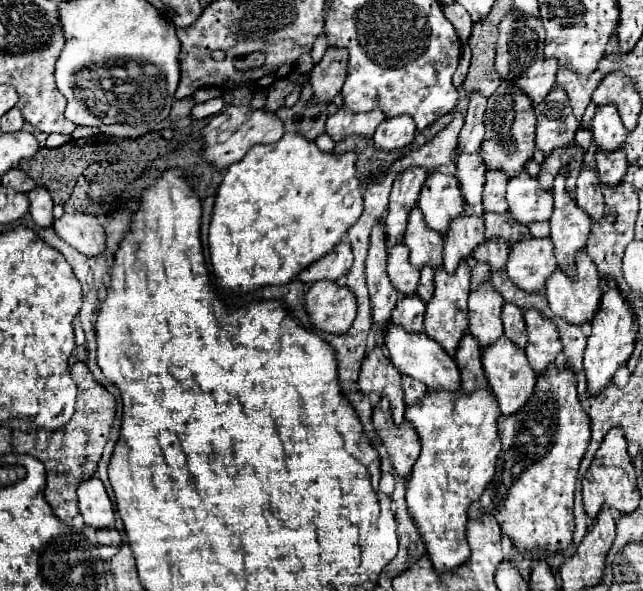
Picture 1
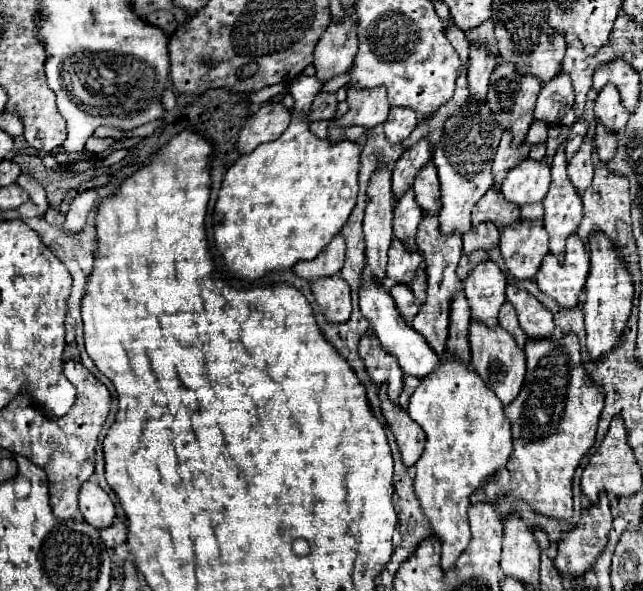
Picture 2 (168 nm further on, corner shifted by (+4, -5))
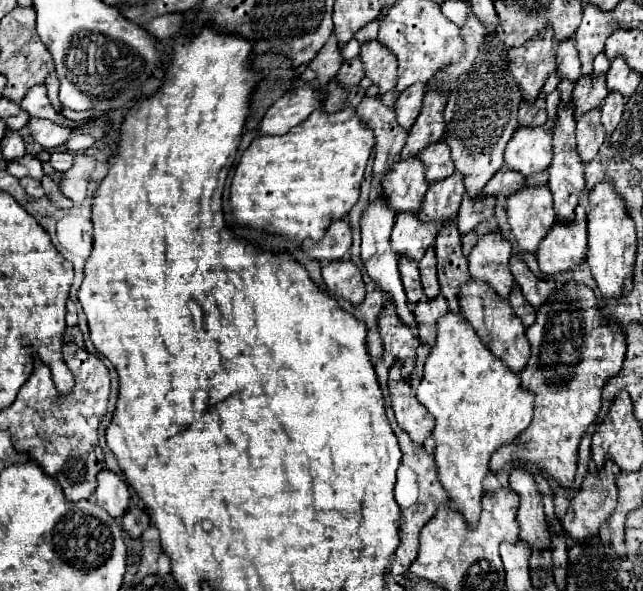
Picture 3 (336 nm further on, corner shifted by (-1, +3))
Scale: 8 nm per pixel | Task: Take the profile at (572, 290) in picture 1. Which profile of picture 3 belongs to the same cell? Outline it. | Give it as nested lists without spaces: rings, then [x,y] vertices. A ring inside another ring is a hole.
[[[575,209],[575,219],[567,225],[553,223],[551,231],[539,243],[537,261],[543,273],[559,273],[577,267],[587,255],[587,219],[585,209]]]

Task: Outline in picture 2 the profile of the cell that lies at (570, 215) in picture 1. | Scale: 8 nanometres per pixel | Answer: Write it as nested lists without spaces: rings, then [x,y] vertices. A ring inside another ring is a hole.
[[[564,145],[558,147],[550,167],[552,183],[544,201],[544,229],[550,235],[550,243],[566,243],[582,221],[582,201],[566,175]]]

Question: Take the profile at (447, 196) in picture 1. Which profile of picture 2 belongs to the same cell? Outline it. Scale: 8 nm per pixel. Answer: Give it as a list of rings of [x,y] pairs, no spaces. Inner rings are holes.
[[[428,161],[428,165],[424,165],[422,171],[416,175],[412,189],[422,211],[426,215],[438,215],[438,209],[442,209],[442,199],[438,189],[438,171],[434,169],[432,161]]]

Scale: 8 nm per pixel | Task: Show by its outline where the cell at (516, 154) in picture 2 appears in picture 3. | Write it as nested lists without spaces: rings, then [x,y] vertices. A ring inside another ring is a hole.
[[[543,91],[531,105],[527,105],[527,101],[523,101],[519,105],[519,125],[521,127],[545,125],[545,121],[547,121],[547,109],[545,109],[545,93]]]

